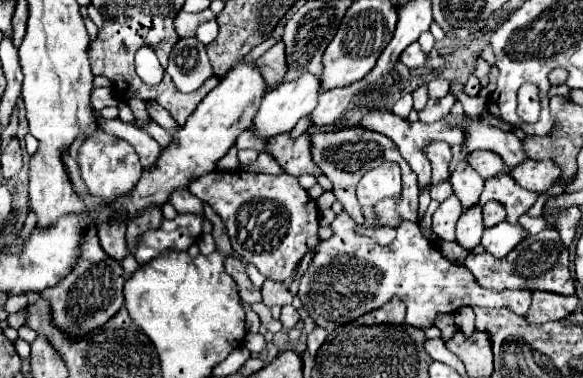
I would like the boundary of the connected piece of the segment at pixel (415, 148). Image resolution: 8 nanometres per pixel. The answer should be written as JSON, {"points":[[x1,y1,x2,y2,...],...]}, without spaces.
{"points":[[369,112,363,120,361,120,361,126,369,128,369,130,375,130,379,134,385,134,387,138,391,138,395,142,395,146,399,148,401,156,411,162,411,170,417,174,417,182,419,182,419,190,425,190,431,186,431,164,429,160,425,158,423,154,423,146,431,140,443,140,447,144,463,144,465,140,465,134,463,134,463,126,461,124,449,124,447,120,439,120,435,124,421,124,419,120,417,122,407,122,391,112]]}

